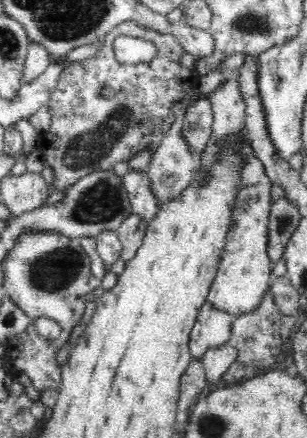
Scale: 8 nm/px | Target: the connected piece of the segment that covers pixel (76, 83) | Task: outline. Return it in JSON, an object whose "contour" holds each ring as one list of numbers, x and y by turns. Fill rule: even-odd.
{"contour":[[123,23,115,27,101,42,99,51,83,61,66,63,61,70,58,84,52,92,49,101,49,110,52,113,50,130,39,136,36,148,43,154,44,162,54,172,52,180,53,190,65,192,65,188,78,180,78,177,87,172,98,169,110,169,117,162,129,160,140,149,150,147,154,149,161,141,164,132,172,124,174,117,174,102,182,100,190,88,194,88,200,78,195,67,184,67,180,63,180,57,185,52,183,46,172,35,160,35,154,31,146,31,134,23],[129,35,133,38,142,38,156,45,158,54,156,58,148,62,138,64,121,63,116,60,113,43,118,36],[111,87,114,91,112,98,104,98,101,90]]}

